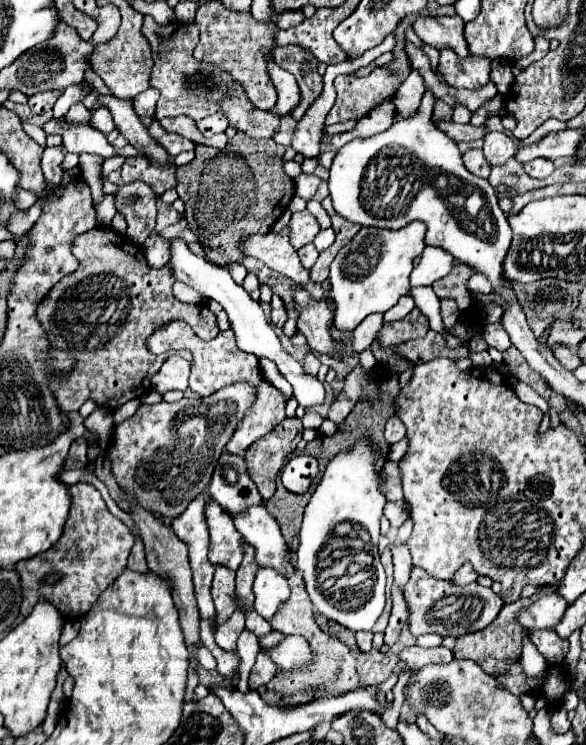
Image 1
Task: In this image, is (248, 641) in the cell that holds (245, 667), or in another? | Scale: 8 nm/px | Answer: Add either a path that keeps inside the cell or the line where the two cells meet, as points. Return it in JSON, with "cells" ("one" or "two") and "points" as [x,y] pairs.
{"cells":"one","points":[[248,654]]}

